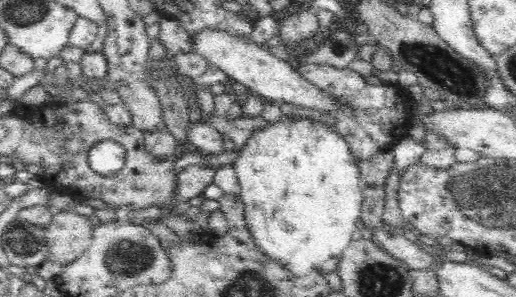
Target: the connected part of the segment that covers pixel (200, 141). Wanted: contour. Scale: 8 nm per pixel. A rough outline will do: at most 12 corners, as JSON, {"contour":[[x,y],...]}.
{"contour":[[203,119],[190,123],[185,149],[219,154],[222,133]]}

